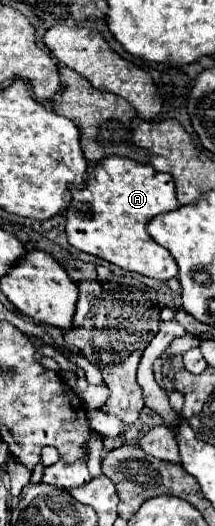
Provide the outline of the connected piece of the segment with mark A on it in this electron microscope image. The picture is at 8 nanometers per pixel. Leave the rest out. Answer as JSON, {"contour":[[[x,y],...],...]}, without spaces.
{"contour":[[[104,157],[96,163],[88,163],[86,173],[88,179],[82,189],[70,185],[72,203],[66,209],[68,243],[124,271],[134,271],[158,281],[176,277],[178,267],[172,255],[146,235],[146,223],[152,217],[174,211],[180,205],[172,175],[158,173],[150,165],[136,163],[128,157]]]}

